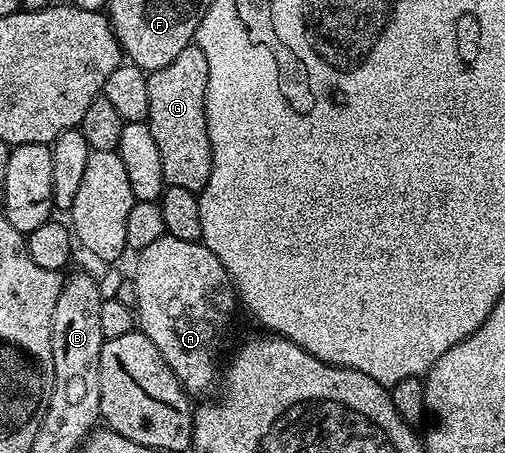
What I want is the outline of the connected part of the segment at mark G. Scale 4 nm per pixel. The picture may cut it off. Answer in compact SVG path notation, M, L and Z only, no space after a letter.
M191 45L183 49L163 69L148 72L147 94L151 97L151 109L147 120L151 129L151 137L155 137L155 145L159 145L159 157L163 161L163 177L170 187L191 189L200 193L207 185L207 177L211 177L211 137L207 133L207 113L205 98L207 97L207 57L203 57L203 49Z

